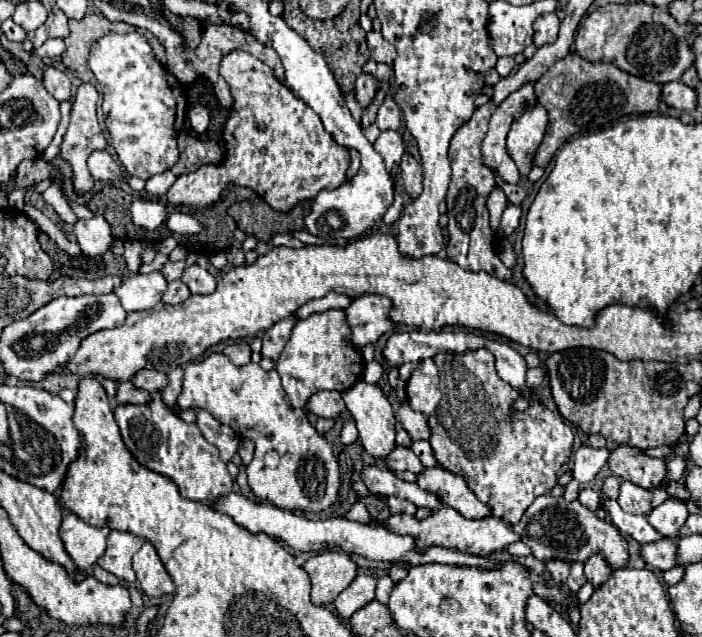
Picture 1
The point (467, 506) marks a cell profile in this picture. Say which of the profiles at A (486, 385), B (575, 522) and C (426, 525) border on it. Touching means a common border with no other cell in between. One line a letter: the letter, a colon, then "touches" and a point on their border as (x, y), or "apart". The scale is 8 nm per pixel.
A: touches (467, 485)
B: apart
C: touches (462, 514)

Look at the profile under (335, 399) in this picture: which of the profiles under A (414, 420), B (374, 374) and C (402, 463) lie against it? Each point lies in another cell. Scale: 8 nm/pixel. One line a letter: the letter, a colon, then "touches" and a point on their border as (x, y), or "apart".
A: apart
B: apart
C: apart

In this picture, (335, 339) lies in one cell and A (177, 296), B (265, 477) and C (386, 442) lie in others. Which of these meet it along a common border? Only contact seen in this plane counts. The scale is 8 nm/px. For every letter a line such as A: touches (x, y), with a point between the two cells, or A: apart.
A: apart
B: touches (286, 392)
C: touches (352, 385)

